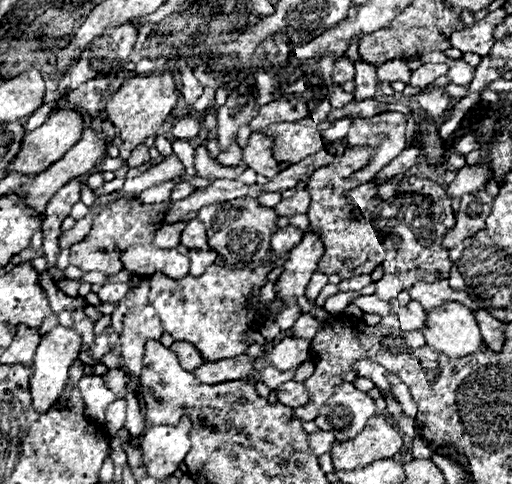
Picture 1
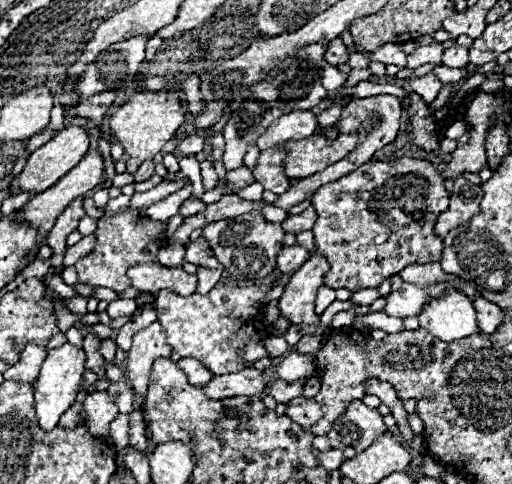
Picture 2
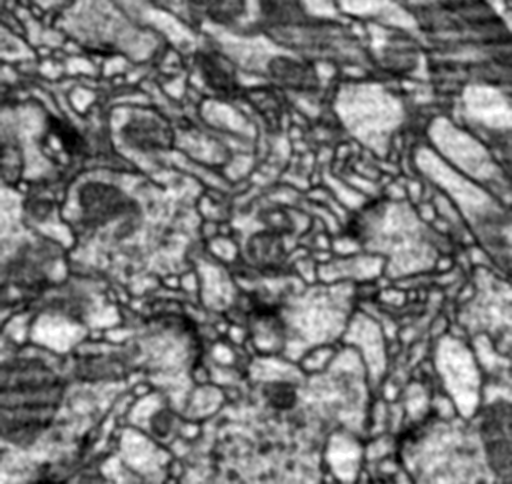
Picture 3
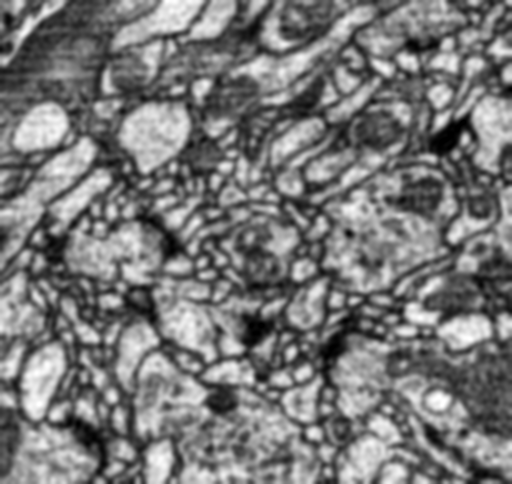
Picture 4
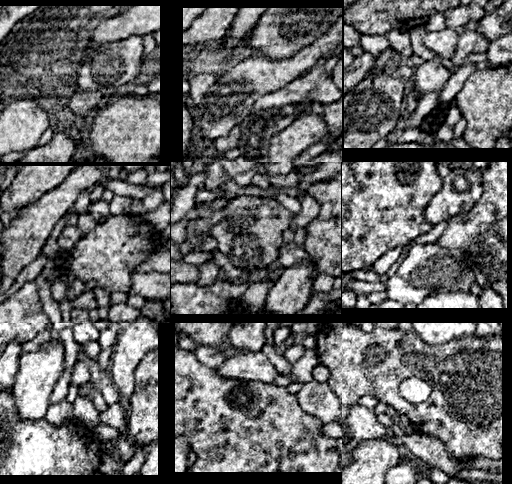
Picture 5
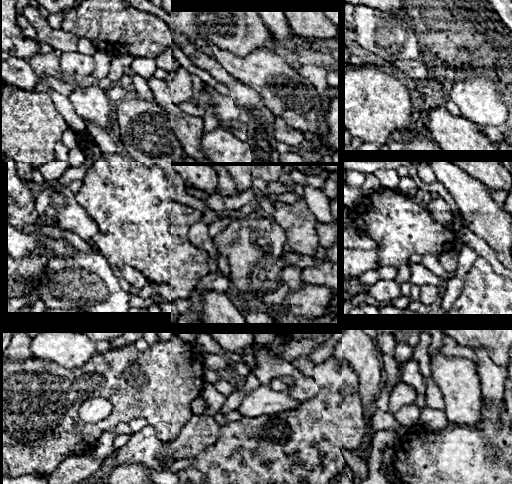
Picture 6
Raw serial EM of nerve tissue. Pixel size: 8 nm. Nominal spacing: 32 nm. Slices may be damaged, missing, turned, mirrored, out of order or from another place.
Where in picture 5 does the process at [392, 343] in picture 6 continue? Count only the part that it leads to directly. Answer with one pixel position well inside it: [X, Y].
[107, 338]

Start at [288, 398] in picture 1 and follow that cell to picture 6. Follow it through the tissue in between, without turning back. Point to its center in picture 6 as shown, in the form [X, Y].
[200, 432]

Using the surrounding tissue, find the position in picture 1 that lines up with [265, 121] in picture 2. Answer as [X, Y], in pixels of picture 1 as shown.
[258, 104]

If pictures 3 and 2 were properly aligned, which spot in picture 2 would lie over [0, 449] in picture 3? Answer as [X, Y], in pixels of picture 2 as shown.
[509, 438]

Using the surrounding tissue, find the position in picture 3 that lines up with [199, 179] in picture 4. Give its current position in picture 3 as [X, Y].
[327, 160]

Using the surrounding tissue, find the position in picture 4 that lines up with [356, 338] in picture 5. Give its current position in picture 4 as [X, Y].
[378, 346]

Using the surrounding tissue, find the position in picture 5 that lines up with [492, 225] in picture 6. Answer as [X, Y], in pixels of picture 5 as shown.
[16, 250]

